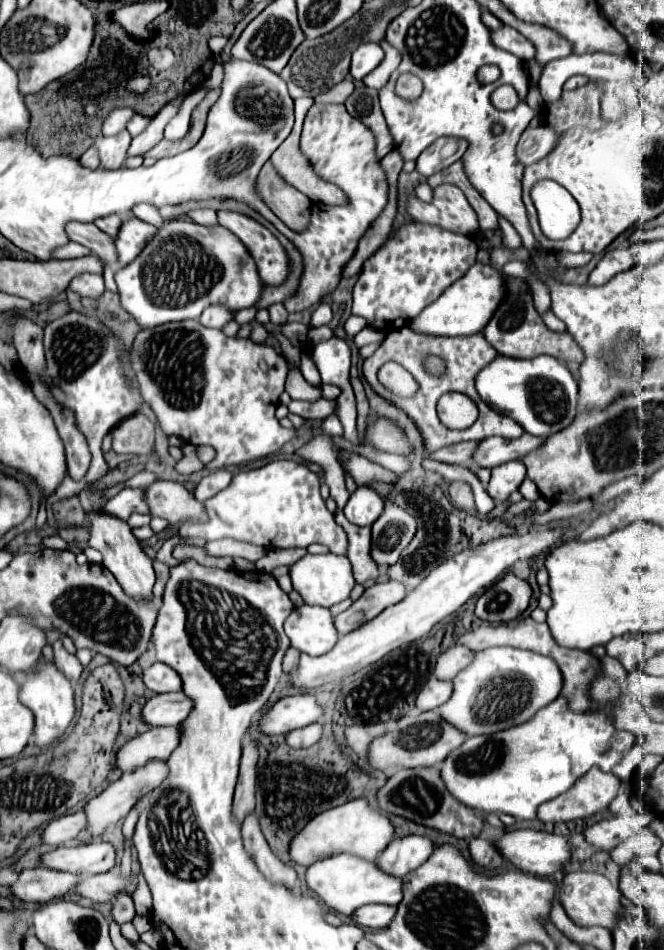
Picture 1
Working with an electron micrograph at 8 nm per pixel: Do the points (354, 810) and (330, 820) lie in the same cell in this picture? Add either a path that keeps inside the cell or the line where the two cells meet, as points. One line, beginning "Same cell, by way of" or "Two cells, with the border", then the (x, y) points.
Same cell, by way of (342, 820)

